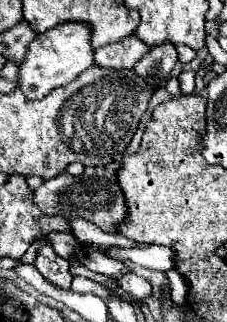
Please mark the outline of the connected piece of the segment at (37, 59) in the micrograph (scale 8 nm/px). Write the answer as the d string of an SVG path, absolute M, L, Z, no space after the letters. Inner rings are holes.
M64 23L54 27L52 31L38 33L30 41L30 47L26 49L26 55L18 67L16 85L22 89L26 99L42 99L52 89L74 81L82 71L94 65L92 53L94 51L90 47L90 29L84 23Z

